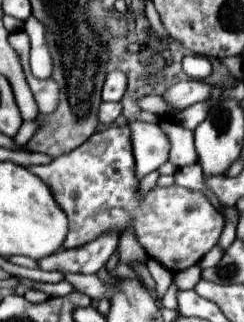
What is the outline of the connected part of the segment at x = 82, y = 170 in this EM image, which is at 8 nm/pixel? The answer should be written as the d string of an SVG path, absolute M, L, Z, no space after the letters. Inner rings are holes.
M112 125L98 131L74 151L56 157L50 165L30 165L26 169L50 187L58 207L68 215L68 235L62 249L82 247L106 231L122 233L132 229L150 259L156 259L168 271L180 273L196 265L218 243L226 223L224 215L202 193L176 184L155 186L146 195L140 195L128 125Z

